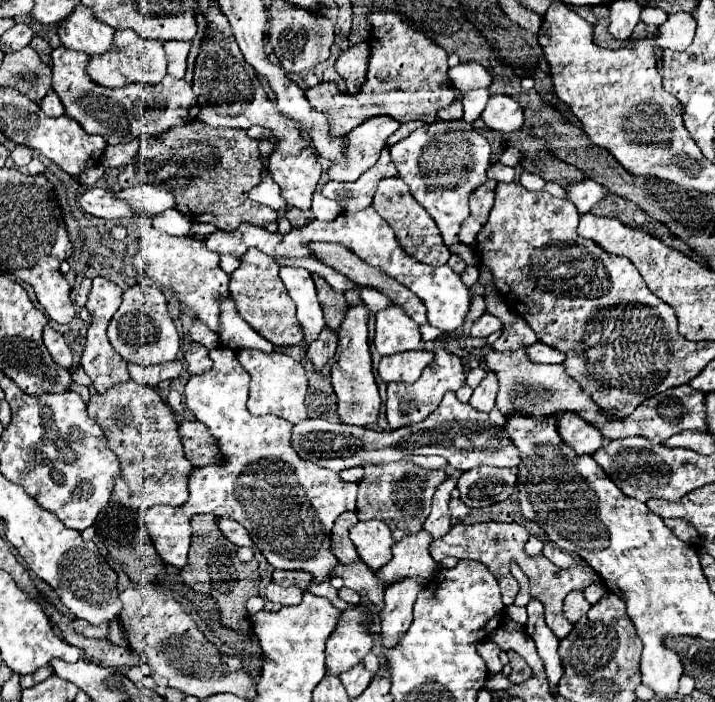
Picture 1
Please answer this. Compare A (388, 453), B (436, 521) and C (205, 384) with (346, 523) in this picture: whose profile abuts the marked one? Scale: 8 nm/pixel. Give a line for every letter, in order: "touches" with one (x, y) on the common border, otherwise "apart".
A: apart
B: apart
C: touches (331, 530)

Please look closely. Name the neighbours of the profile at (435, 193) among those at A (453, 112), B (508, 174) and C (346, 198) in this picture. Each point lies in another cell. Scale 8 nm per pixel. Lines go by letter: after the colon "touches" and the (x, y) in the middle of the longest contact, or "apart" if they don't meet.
A: touches (450, 120)
B: touches (487, 168)
C: touches (392, 161)

